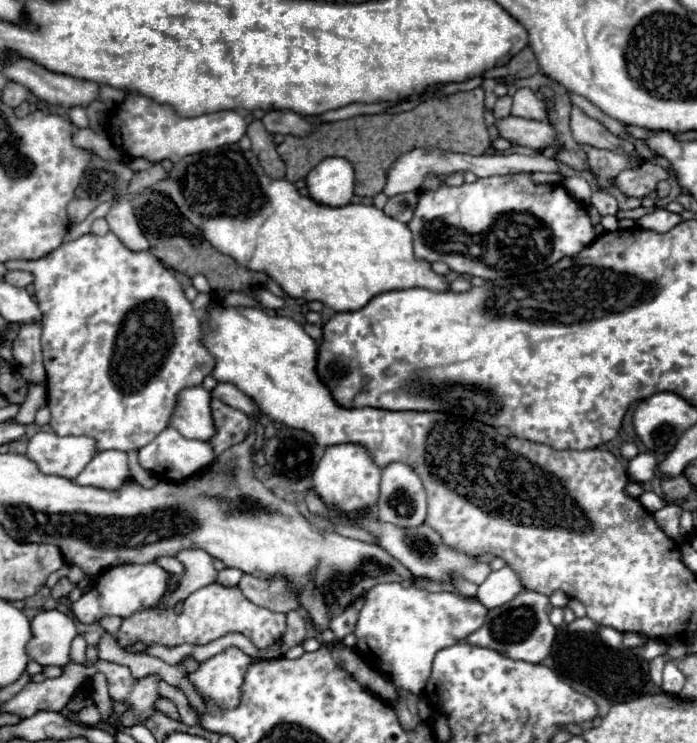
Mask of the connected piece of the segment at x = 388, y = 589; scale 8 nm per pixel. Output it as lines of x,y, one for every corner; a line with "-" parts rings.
377,584
365,594
355,636
357,652
379,672
389,676
399,690
419,696
431,672
437,650
463,642
485,622
487,608
477,598
465,598
451,592
427,592
417,586

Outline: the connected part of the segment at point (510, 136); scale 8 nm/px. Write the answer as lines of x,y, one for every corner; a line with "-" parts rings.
505,116
495,120
499,136
509,140
511,144
517,146
529,146
533,150
543,150
553,144
557,138
557,130
551,122
537,122
537,120
527,120
527,118
517,118
517,116

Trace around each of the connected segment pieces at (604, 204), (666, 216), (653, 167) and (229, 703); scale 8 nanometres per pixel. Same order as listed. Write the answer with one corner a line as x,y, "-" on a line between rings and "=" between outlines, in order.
593,192
593,198
591,198
591,204
599,210
601,216
605,214
617,214
617,202
611,194
607,192
=
655,210
655,212
635,220
637,226
641,226
645,230
653,230
653,232
667,232
673,226
677,226
679,222
681,222
681,216
673,214
673,212
667,212
667,210
=
645,162
637,170
623,170
615,184
625,196
635,196
635,198
645,198
651,194
657,186
657,182
665,180
669,174
663,172
663,168
655,162
=
227,648
211,660
199,664
199,670
189,678
203,698
213,700
221,708
235,708
241,696
241,680
245,668
251,666
251,656
239,648

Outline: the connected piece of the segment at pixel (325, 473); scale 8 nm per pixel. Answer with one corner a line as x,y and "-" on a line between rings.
351,442
329,446
313,472
313,488
317,488
317,494
325,502
337,504
337,508
345,508
345,512
357,512
357,508
375,506
379,496
379,482
381,468
371,460
367,448

